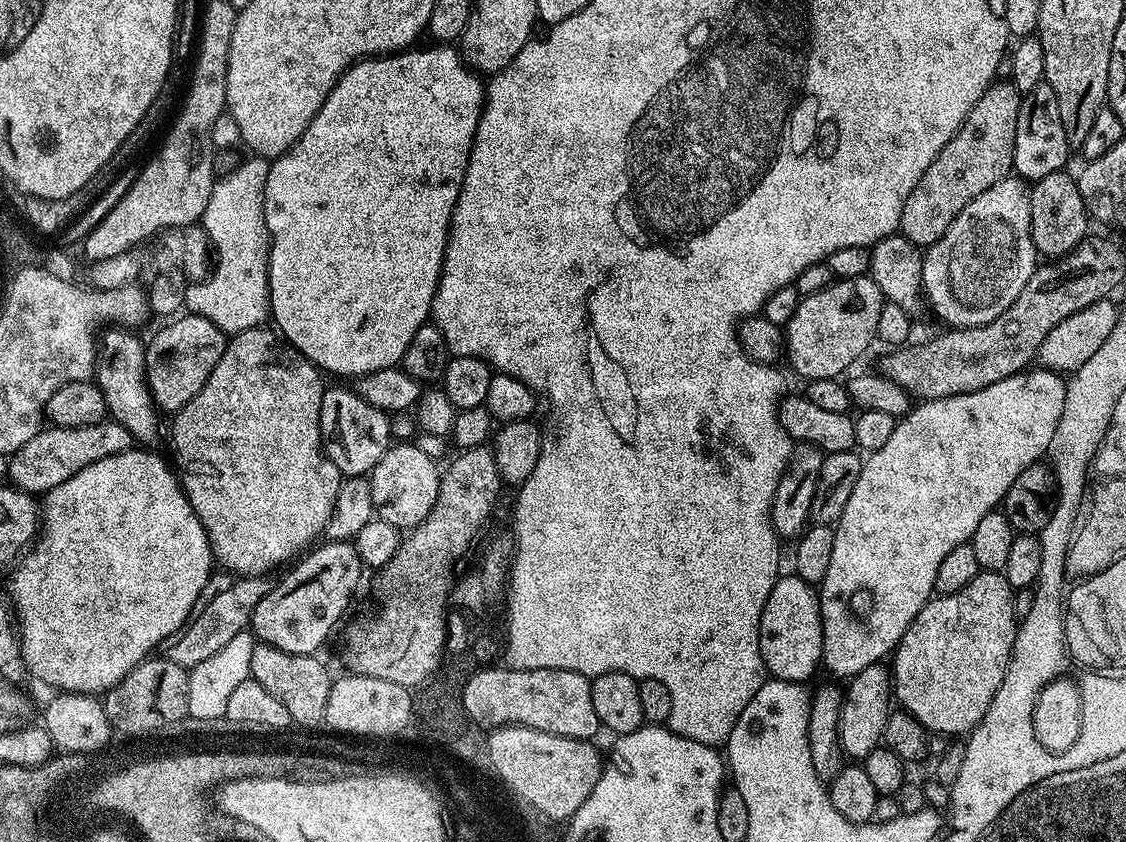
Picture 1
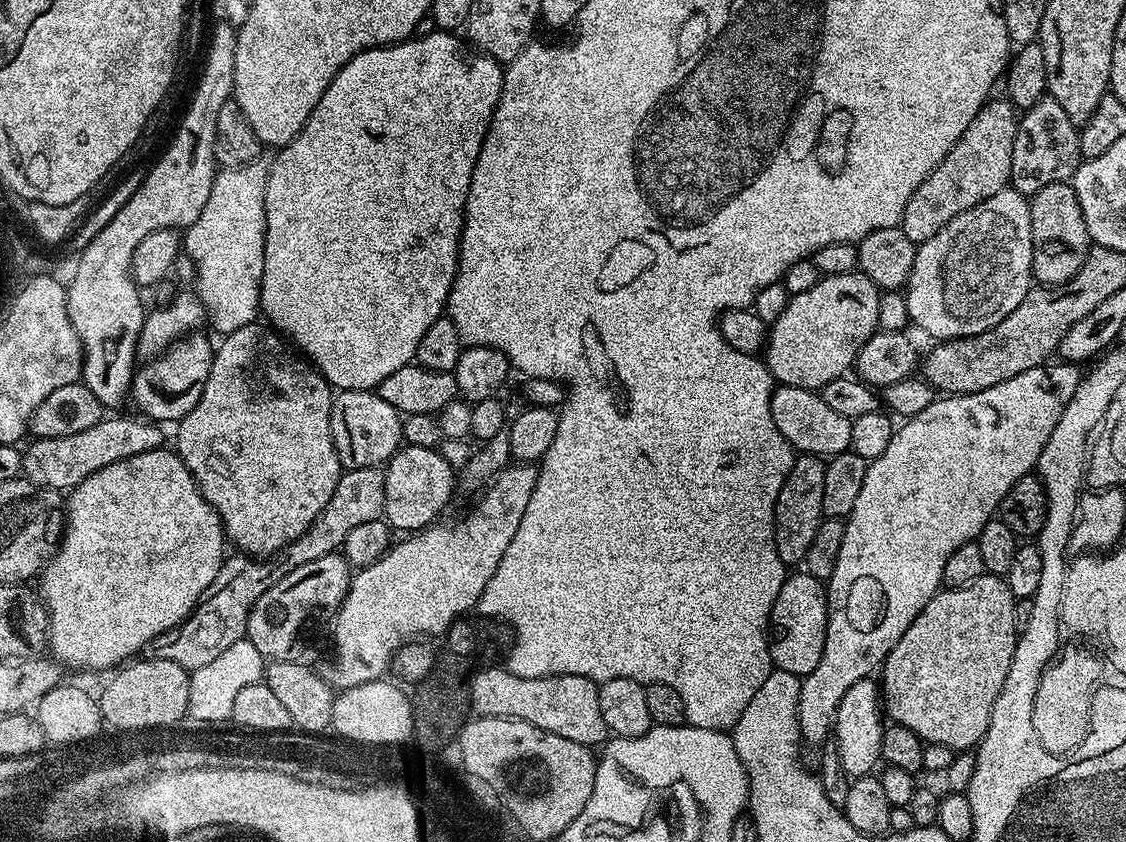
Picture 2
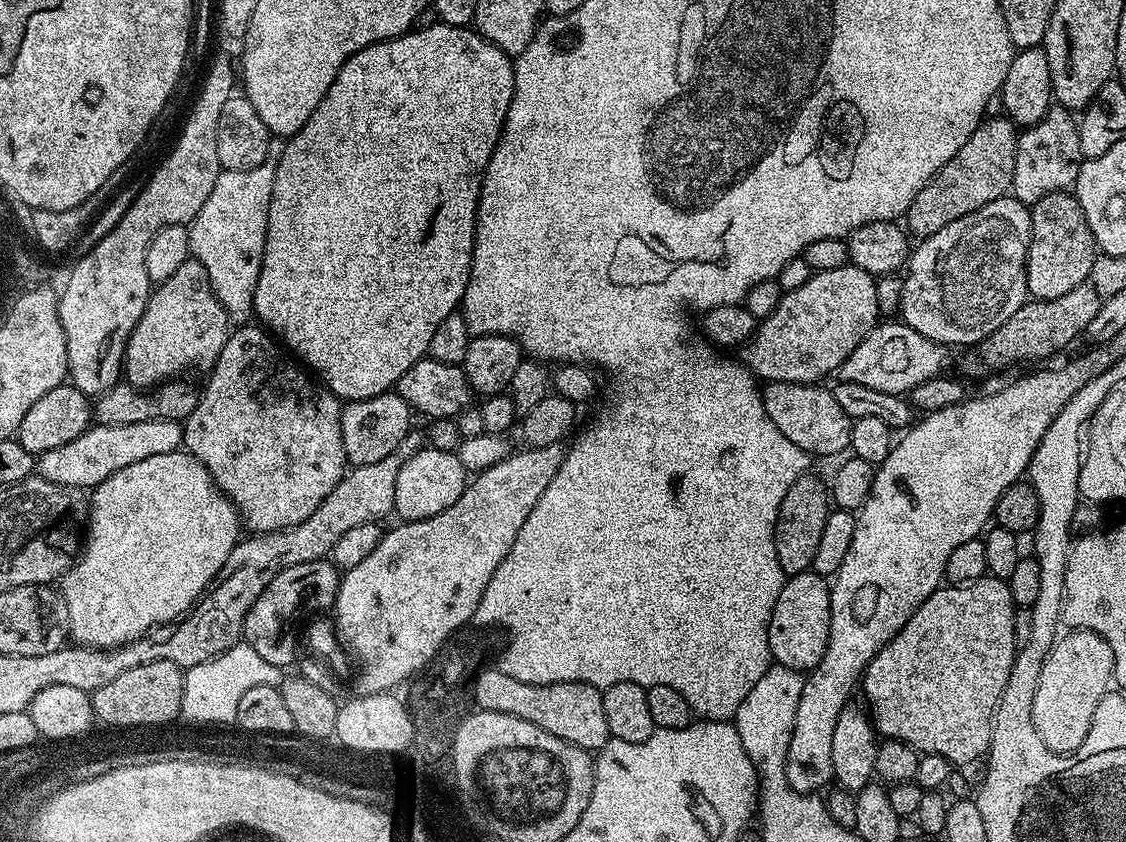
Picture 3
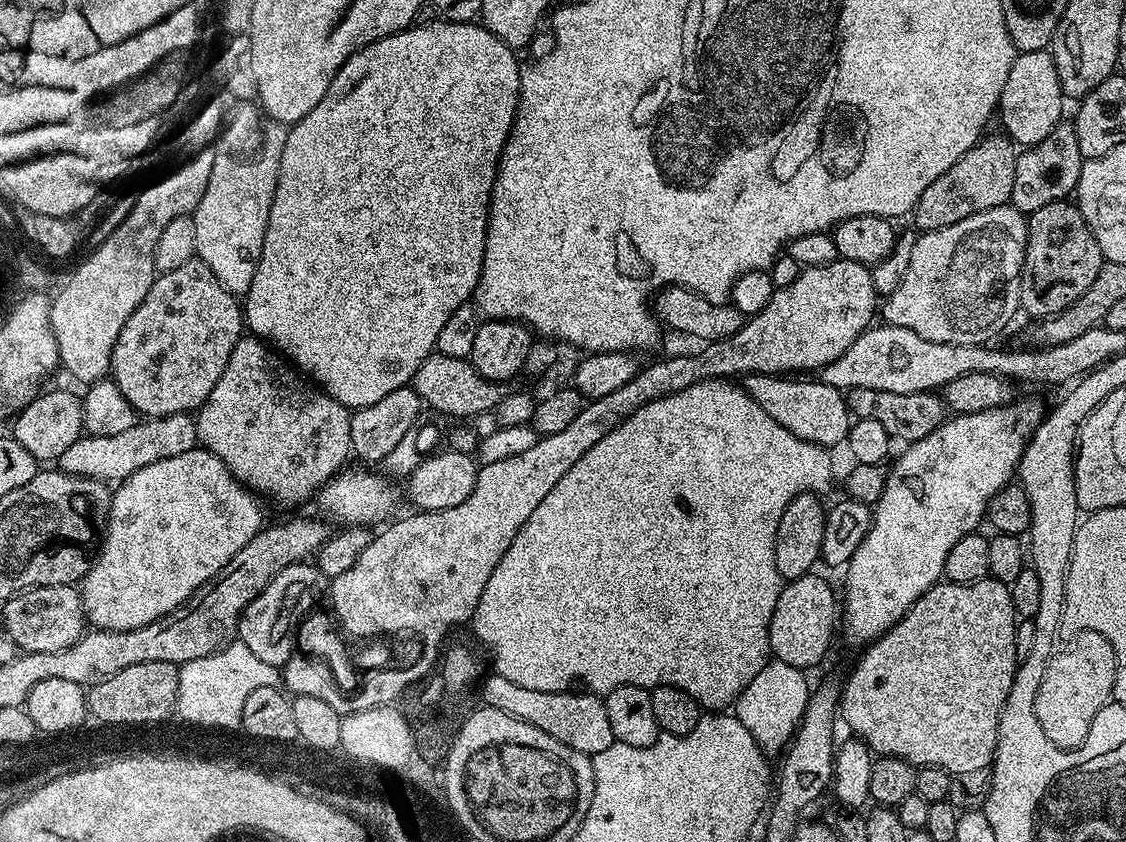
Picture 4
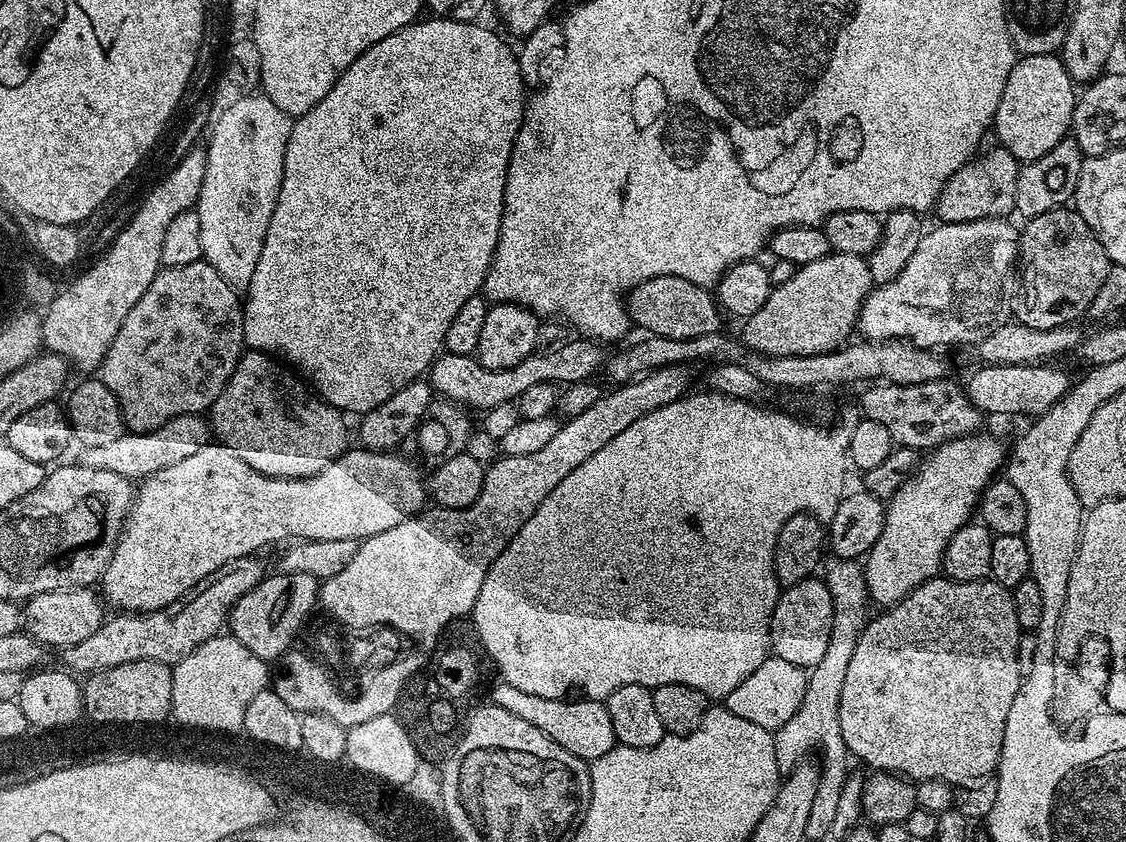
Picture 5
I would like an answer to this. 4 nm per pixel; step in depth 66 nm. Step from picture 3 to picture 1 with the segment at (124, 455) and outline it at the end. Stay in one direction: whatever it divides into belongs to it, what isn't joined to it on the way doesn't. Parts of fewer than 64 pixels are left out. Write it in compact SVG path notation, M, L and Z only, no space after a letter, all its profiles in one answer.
M105 418L99 420L94 426L78 426L77 428L58 428L55 426L44 426L41 427L38 434L34 434L34 438L30 438L30 442L26 442L26 446L22 446L17 452L11 453L10 459L8 460L8 474L7 479L11 481L17 488L21 488L23 492L29 494L47 494L48 491L54 486L62 486L62 482L66 482L66 478L74 478L74 474L78 474L78 470L86 470L86 466L90 466L90 462L102 462L102 458L110 458L114 454L122 454L128 451L129 448L133 447L134 437L126 430L126 426L122 426L118 421L111 418Z

